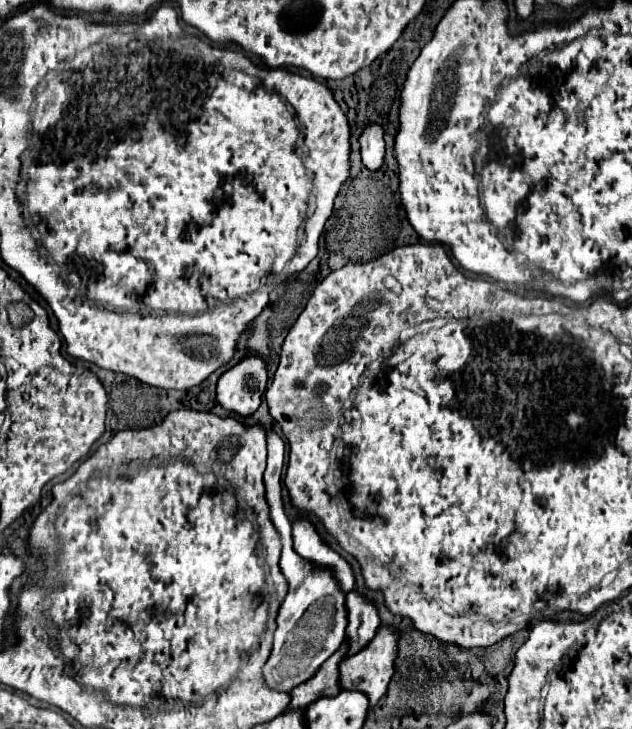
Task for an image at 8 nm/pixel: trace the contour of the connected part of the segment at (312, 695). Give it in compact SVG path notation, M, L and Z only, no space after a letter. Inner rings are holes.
M343 642L339 652L335 652L335 656L331 656L331 660L327 660L327 664L323 664L323 668L319 668L319 672L311 680L291 690L291 708L307 708L309 704L313 704L323 696L337 696L341 692L339 662L343 660L345 652L347 652L347 644Z

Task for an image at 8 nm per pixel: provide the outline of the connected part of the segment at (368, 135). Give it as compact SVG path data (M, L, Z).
M369 124L359 138L361 144L361 158L367 170L379 170L385 162L385 140L383 128L379 124Z

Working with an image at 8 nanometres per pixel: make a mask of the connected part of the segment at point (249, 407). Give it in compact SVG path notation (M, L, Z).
M249 356L221 374L217 382L217 402L229 412L249 418L259 408L265 388L265 362L259 356Z

